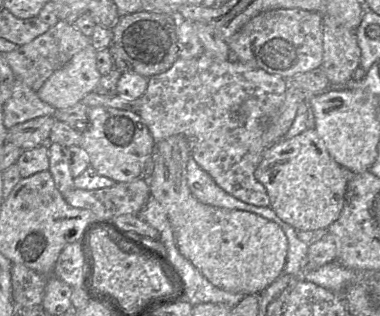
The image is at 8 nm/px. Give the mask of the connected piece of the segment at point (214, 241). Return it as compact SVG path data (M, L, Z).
M182 135L170 136L155 143L152 173L148 180L151 196L167 212L179 252L216 287L245 295L259 295L283 273L288 249L288 241L284 232L275 222L258 214L217 208L197 200L187 185L189 159L189 145Z

